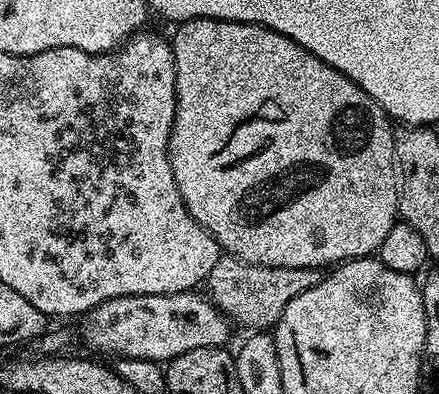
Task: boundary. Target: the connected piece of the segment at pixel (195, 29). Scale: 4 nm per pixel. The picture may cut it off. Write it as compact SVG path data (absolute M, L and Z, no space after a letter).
M187 19L173 31L176 32L170 35L170 42L174 53L174 69L176 70L176 112L174 113L174 123L170 133L170 141L168 142L170 169L174 169L174 181L178 181L178 193L182 193L182 201L186 205L186 209L194 217L194 221L201 223L215 237L221 252L233 255L235 259L241 259L254 265L285 267L286 269L302 269L303 267L328 269L333 265L347 263L350 259L367 259L375 256L380 250L382 241L386 241L386 233L390 233L392 226L397 223L400 209L401 184L398 182L398 168L396 165L396 137L393 120L389 119L388 114L358 84L350 81L350 77L346 77L338 69L326 65L326 61L314 57L314 53L310 53L290 37L286 37L269 27L263 27L257 23L232 23L229 19Z

